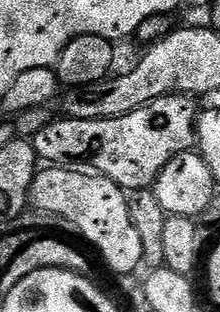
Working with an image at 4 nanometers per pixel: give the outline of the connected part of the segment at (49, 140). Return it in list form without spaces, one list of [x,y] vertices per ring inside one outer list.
[[[164,95],[152,99],[146,107],[114,119],[57,117],[39,129],[31,142],[37,151],[38,160],[46,164],[63,168],[84,165],[90,172],[104,175],[129,193],[152,188],[163,165],[167,165],[171,157],[179,157],[179,153],[194,150],[199,107],[193,103],[196,102],[188,95]]]

